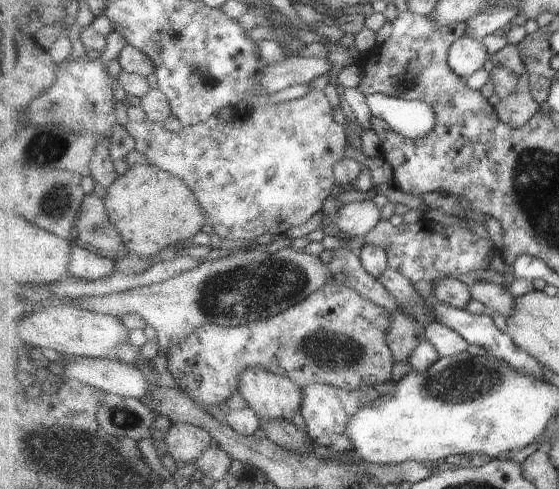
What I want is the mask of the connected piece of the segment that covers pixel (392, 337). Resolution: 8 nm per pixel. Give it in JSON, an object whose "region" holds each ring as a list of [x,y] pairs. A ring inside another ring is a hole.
{"region":[[[399,310],[390,313],[390,326],[386,332],[388,347],[393,353],[396,362],[407,361],[412,352],[427,341],[426,329],[413,319]]]}

